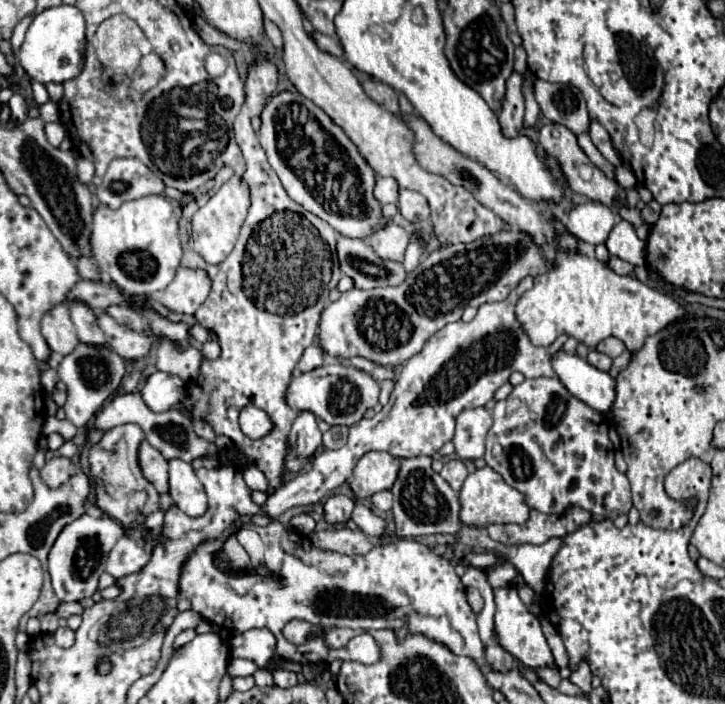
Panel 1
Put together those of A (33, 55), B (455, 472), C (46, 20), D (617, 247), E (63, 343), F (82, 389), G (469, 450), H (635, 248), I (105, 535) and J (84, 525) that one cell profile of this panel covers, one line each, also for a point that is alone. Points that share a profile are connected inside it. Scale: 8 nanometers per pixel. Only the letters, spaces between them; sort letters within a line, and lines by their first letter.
A C
B
D H
E
F
G
I J

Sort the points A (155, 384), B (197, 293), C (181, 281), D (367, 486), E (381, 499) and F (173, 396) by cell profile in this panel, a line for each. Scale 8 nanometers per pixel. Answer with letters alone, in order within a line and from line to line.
A F
B C
D
E

